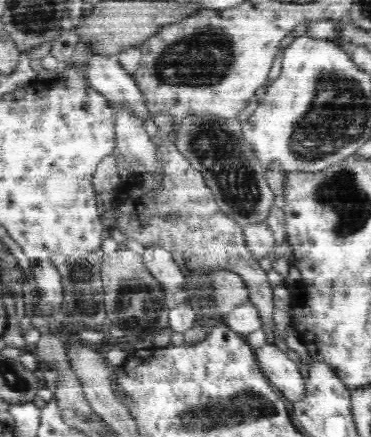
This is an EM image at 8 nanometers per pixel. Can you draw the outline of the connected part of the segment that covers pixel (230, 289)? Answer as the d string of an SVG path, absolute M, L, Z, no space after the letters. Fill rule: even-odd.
M218 269L217 272L211 274L211 277L215 287L215 311L222 317L249 301L249 291L237 273Z

